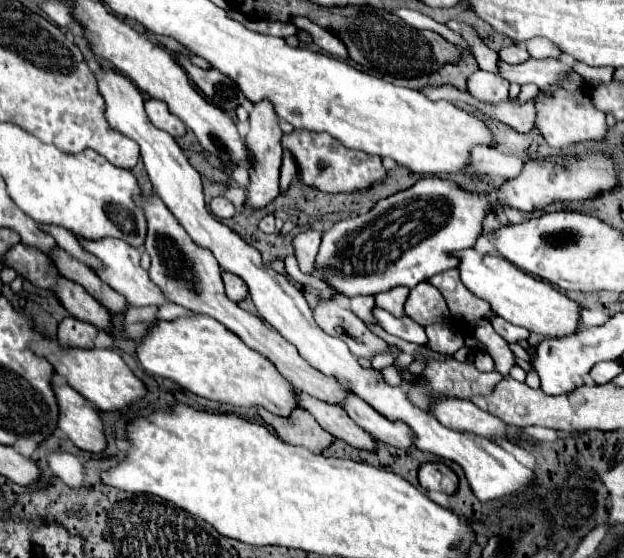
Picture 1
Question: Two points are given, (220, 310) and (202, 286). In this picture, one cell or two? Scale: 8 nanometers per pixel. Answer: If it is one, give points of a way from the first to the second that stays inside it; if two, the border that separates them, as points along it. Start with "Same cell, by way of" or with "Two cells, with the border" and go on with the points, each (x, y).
Same cell, by way of (210, 297)

